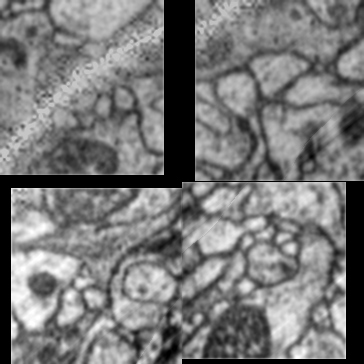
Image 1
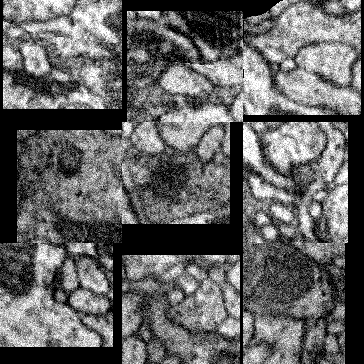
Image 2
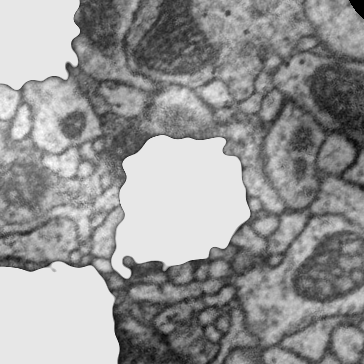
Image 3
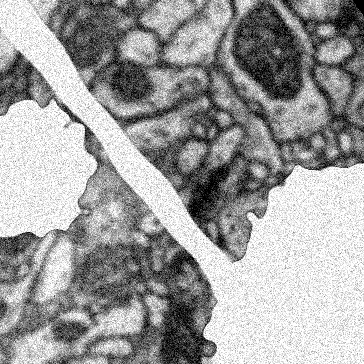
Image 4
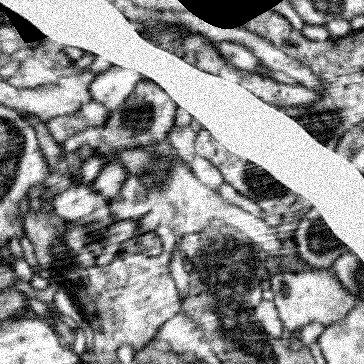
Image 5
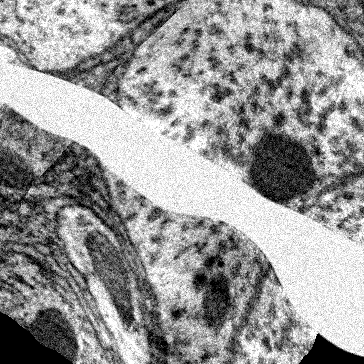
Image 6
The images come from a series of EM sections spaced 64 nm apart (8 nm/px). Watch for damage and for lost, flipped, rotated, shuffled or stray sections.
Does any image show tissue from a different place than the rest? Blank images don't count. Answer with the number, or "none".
6

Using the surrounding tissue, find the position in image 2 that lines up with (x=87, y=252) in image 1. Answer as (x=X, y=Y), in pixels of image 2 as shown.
(x=141, y=113)

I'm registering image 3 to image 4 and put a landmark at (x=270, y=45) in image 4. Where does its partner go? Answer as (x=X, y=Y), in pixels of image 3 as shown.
(x=343, y=268)

